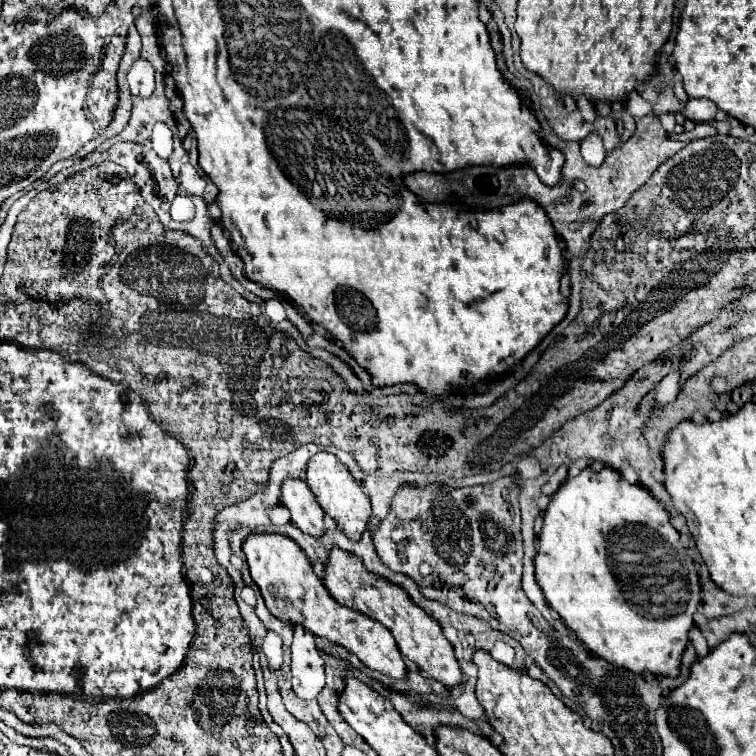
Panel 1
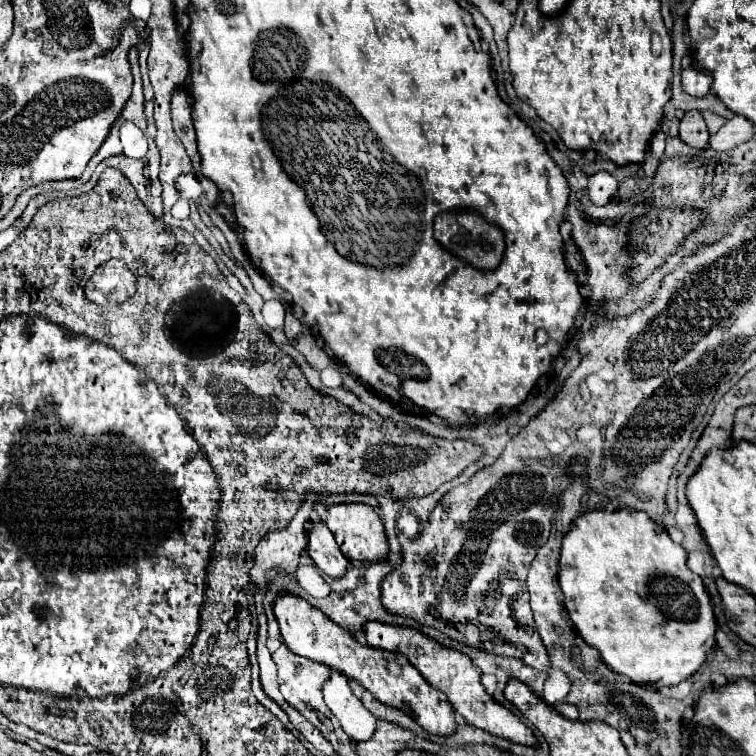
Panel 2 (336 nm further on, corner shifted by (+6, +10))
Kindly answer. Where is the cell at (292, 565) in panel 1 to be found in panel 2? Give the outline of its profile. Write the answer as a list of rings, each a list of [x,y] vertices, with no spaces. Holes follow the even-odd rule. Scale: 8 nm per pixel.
[[[280,592],[274,598],[274,614],[276,620],[280,624],[280,632],[284,642],[288,644],[288,648],[298,654],[298,656],[306,656],[310,660],[316,660],[332,670],[342,672],[348,678],[358,680],[366,690],[370,690],[374,694],[376,700],[390,704],[394,708],[400,708],[404,712],[412,712],[410,716],[428,732],[432,734],[452,734],[456,728],[454,722],[454,710],[450,706],[450,702],[446,700],[446,696],[442,696],[442,692],[438,692],[436,688],[432,688],[422,674],[406,660],[406,656],[400,654],[392,654],[386,650],[378,650],[378,648],[370,648],[368,644],[360,644],[350,632],[346,632],[346,628],[340,628],[338,624],[334,624],[334,620],[326,618],[324,612],[318,612],[318,608],[314,608],[308,600],[288,594],[288,592]],[[388,662],[398,662],[400,664],[400,672],[398,676],[392,676],[388,672]]]

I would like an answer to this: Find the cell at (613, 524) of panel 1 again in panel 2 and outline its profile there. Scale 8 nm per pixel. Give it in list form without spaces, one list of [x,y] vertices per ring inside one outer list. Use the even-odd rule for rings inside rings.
[[[618,508],[618,510],[592,510],[592,512],[584,512],[580,514],[568,534],[562,538],[562,550],[560,550],[560,562],[558,562],[558,584],[560,590],[564,594],[564,606],[568,610],[570,620],[574,622],[578,634],[584,638],[584,642],[592,648],[596,648],[600,652],[600,658],[606,666],[610,666],[614,672],[620,672],[624,676],[628,676],[634,684],[640,686],[652,686],[652,688],[664,688],[664,686],[676,686],[678,682],[690,678],[706,660],[706,652],[714,646],[714,632],[716,632],[716,622],[714,622],[714,612],[710,606],[710,598],[704,590],[704,582],[698,574],[690,572],[690,568],[686,566],[686,550],[682,548],[682,544],[676,544],[668,532],[654,524],[654,520],[650,520],[650,516],[646,512],[634,510],[634,508]]]

